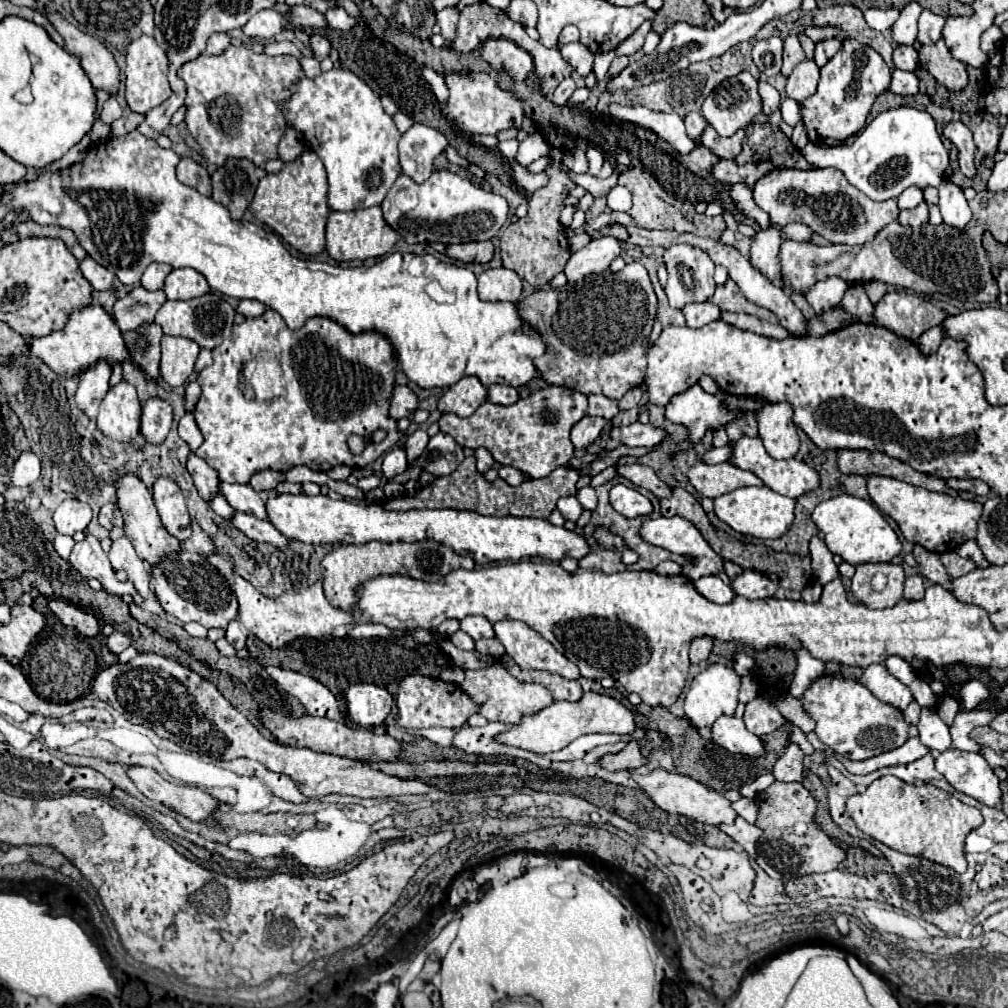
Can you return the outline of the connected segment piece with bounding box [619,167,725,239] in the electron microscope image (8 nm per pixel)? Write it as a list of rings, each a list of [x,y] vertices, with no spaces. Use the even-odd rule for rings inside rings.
[[[631,167],[629,171],[621,173],[619,185],[627,187],[631,191],[633,207],[631,207],[629,215],[633,217],[635,225],[639,225],[643,229],[675,229],[677,233],[695,233],[699,237],[711,237],[711,239],[719,239],[721,233],[725,231],[725,221],[721,215],[717,215],[717,217],[699,215],[695,211],[695,207],[691,207],[689,201],[677,201],[675,197],[667,195],[667,191],[645,169]]]

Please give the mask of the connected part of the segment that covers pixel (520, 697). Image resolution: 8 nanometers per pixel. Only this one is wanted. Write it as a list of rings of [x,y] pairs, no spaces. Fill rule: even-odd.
[[[495,661],[487,669],[477,669],[477,671],[465,671],[465,681],[461,683],[461,689],[481,705],[479,713],[487,717],[489,721],[501,721],[501,723],[519,723],[523,721],[525,715],[539,713],[541,709],[549,707],[553,703],[553,695],[549,689],[537,683],[521,683],[515,677],[511,677],[499,661]]]

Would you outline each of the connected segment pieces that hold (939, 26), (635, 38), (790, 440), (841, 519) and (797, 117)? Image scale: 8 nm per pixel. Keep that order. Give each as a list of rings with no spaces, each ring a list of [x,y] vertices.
[[[925,9],[919,17],[919,33],[917,33],[917,41],[921,45],[931,45],[935,41],[939,41],[941,31],[943,31],[943,23],[945,19],[931,13],[929,9]]]
[[[645,21],[631,37],[627,37],[617,49],[615,49],[615,55],[633,55],[637,53],[641,47],[643,47],[643,41],[645,41],[645,35],[651,31],[651,21]]]
[[[765,403],[755,413],[759,437],[767,453],[775,459],[791,459],[799,451],[799,435],[791,415],[793,409],[787,403]]]
[[[839,495],[829,501],[823,501],[815,507],[813,521],[823,533],[825,545],[829,547],[829,551],[841,555],[843,561],[851,565],[889,563],[893,557],[901,553],[901,541],[897,533],[889,527],[889,523],[883,519],[879,509],[875,509],[875,505],[865,499],[851,497],[851,495]]]
[[[785,99],[781,103],[781,115],[783,115],[783,121],[791,127],[795,127],[797,123],[801,123],[801,111],[799,111],[799,103],[793,101],[793,99]]]

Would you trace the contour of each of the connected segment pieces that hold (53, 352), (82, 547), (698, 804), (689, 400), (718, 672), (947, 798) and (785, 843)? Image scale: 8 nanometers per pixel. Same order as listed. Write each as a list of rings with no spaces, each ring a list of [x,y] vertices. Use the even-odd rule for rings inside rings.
[[[87,305],[79,311],[73,311],[69,317],[69,323],[61,333],[51,333],[41,339],[29,337],[27,343],[31,347],[31,355],[43,359],[45,365],[51,367],[55,373],[67,375],[67,377],[73,377],[75,373],[91,369],[99,361],[107,361],[109,365],[115,365],[131,359],[119,327],[101,305]]]
[[[87,535],[81,543],[75,543],[71,557],[69,557],[69,563],[83,577],[99,579],[103,589],[111,595],[121,597],[129,591],[127,585],[131,585],[131,583],[121,583],[115,577],[115,571],[113,571],[109,559],[107,559],[107,553],[101,549],[99,541],[93,535]]]
[[[655,769],[649,775],[633,773],[633,777],[641,785],[641,789],[655,801],[655,805],[671,815],[685,815],[685,817],[705,823],[705,825],[721,825],[721,823],[729,825],[737,817],[729,799],[725,799],[721,793],[701,785],[699,781],[695,781],[687,775],[677,775],[677,773],[665,771],[665,769]]]
[[[693,385],[691,389],[675,395],[669,401],[669,405],[665,407],[665,419],[669,419],[671,423],[687,427],[689,443],[695,445],[703,439],[703,435],[707,431],[717,431],[717,429],[725,427],[727,423],[731,423],[731,421],[735,421],[747,413],[755,413],[755,409],[759,409],[759,405],[763,405],[763,403],[765,403],[763,397],[735,397],[735,395],[723,393],[721,389],[715,395],[711,395],[711,393],[705,393],[699,385]]]
[[[709,665],[705,671],[701,671],[693,679],[693,683],[689,687],[689,693],[685,697],[683,719],[689,721],[689,725],[695,729],[703,729],[703,727],[711,727],[715,723],[715,719],[721,715],[733,715],[735,707],[737,707],[739,685],[741,685],[741,679],[735,673],[735,669],[731,669],[727,665]]]
[[[893,775],[879,777],[867,787],[865,793],[849,797],[847,813],[855,821],[855,825],[871,839],[877,839],[899,853],[925,857],[929,861],[955,869],[957,873],[963,873],[967,869],[963,853],[965,837],[983,823],[979,809],[963,805],[957,797],[929,783],[909,785]]]
[[[775,781],[769,789],[765,789],[763,793],[759,793],[755,797],[755,805],[759,809],[759,817],[757,817],[757,827],[763,831],[763,837],[757,843],[757,863],[759,867],[773,879],[793,879],[793,877],[803,877],[809,873],[825,873],[825,871],[833,871],[839,867],[839,863],[845,859],[845,851],[833,843],[815,823],[815,799],[811,797],[811,793],[801,785],[801,783],[781,783]]]

